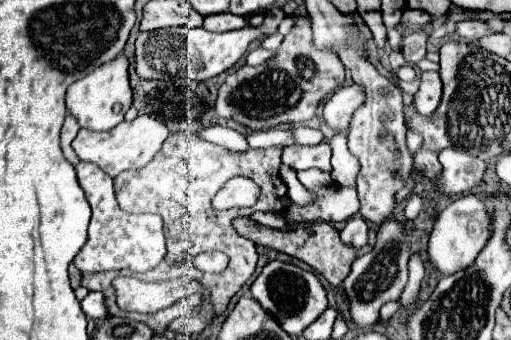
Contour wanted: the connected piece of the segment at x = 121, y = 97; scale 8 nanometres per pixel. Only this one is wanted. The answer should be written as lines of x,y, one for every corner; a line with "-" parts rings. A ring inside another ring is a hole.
117,56
113,62
103,64
101,68
93,70
91,74
73,82
67,88
67,110
79,122
81,128
105,132
115,128
123,120
123,114
131,106
131,86
129,86
127,66
129,66
127,58

